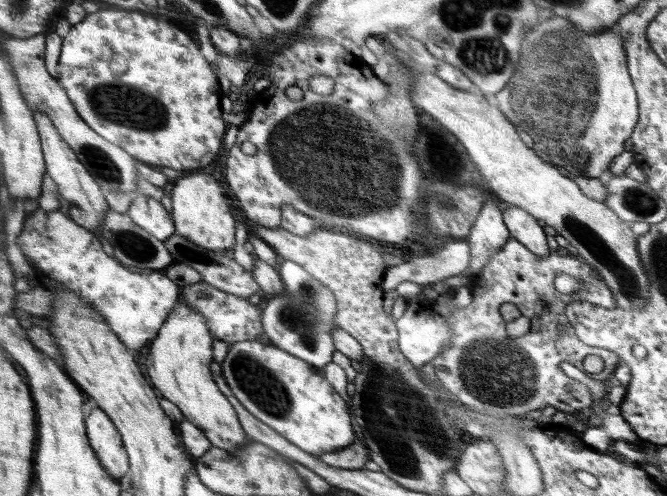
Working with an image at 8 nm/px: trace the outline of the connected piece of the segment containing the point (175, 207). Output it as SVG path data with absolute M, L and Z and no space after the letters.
M200 170L198 174L192 174L192 176L182 175L182 178L177 181L169 194L172 199L171 217L175 224L175 234L208 250L231 252L236 244L234 239L236 220L234 220L232 205L226 196L226 190L220 187L214 177L206 173L200 174Z

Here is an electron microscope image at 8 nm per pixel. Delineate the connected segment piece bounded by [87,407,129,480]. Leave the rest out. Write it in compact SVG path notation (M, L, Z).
M93 408L88 415L87 436L98 459L111 476L120 480L129 472L129 458L119 429L102 408Z

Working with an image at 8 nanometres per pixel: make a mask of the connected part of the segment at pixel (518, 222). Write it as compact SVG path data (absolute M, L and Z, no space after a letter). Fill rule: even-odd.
M503 205L503 221L508 228L510 236L523 244L530 252L538 256L551 254L546 233L540 226L537 218L522 210L519 206Z

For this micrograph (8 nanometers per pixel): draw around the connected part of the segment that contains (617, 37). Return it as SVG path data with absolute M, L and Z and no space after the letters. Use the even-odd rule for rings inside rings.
M566 18L544 20L524 35L520 45L520 64L516 64L516 76L512 76L504 90L496 94L496 100L508 120L514 126L520 126L532 138L534 152L540 152L544 158L548 158L547 162L554 164L564 174L570 172L572 176L578 177L605 179L612 161L625 152L626 140L632 135L639 118L637 94L628 72L623 40L617 27L586 34L576 30L574 24L570 24ZM566 90L570 106L578 104L582 108L566 108Z

